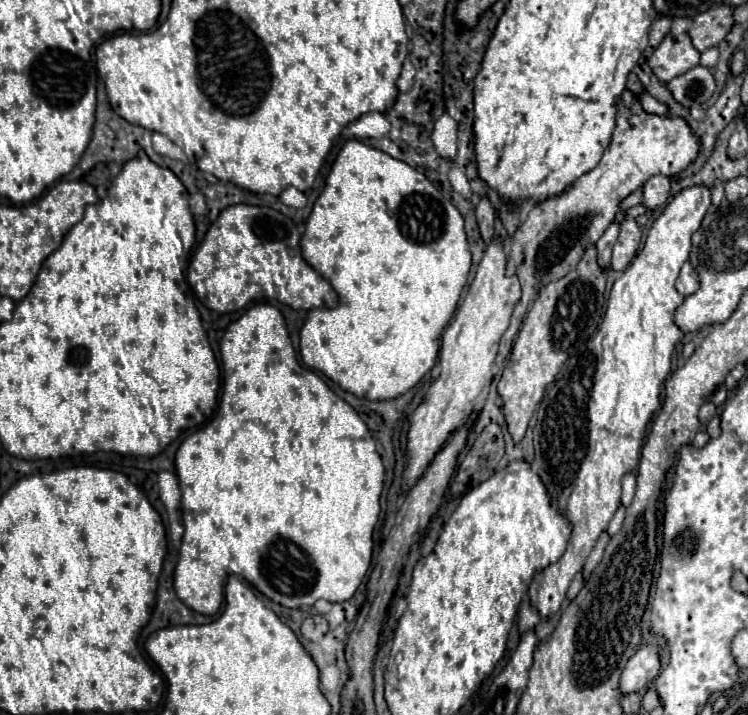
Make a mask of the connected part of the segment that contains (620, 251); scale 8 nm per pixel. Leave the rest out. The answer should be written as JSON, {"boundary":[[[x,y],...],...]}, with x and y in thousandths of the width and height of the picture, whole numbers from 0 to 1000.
{"boundary":[[[840,305],[832,310],[832,322],[829,322],[829,333],[821,341],[821,352],[818,352],[818,375],[821,378],[834,378],[850,358],[853,347],[858,338],[858,322],[850,313],[848,305]]]}

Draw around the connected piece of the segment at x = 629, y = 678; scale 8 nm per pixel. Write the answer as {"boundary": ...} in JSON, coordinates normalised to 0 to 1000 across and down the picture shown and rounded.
{"boundary":[[[858,903],[837,929],[829,945],[832,973],[842,968],[861,968],[864,959],[880,945],[882,923],[874,903]]]}

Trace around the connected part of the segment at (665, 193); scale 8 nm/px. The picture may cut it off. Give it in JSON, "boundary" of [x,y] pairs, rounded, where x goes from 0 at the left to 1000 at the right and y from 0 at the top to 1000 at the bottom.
{"boundary":[[[882,243],[872,246],[858,260],[858,266],[861,266],[861,288],[869,291],[869,294],[874,294],[874,291],[890,285],[890,280],[896,274],[896,249],[882,246]]]}

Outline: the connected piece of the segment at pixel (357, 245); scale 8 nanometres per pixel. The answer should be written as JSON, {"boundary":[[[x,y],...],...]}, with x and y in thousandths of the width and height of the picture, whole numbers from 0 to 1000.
{"boundary":[[[465,196],[447,227],[441,246],[436,249],[433,269],[428,271],[428,277],[420,285],[420,294],[409,310],[409,324],[404,330],[401,347],[404,347],[406,364],[444,397],[444,403],[452,408],[452,420],[455,420],[449,431],[428,431],[428,434],[414,436],[409,453],[401,462],[404,506],[412,515],[425,517],[433,526],[439,526],[444,534],[455,537],[457,545],[468,548],[473,554],[481,554],[481,557],[500,559],[500,562],[527,559],[527,557],[543,551],[548,543],[553,543],[564,531],[564,526],[570,520],[575,520],[583,509],[586,490],[588,490],[588,470],[610,434],[615,408],[626,392],[626,380],[631,372],[631,358],[628,358],[628,347],[626,347],[626,336],[623,336],[623,324],[620,324],[620,305],[612,297],[612,291],[604,285],[604,280],[599,274],[594,274],[567,243],[556,241],[543,227],[535,227],[535,224],[519,218],[516,213],[489,204],[479,196]]]}

